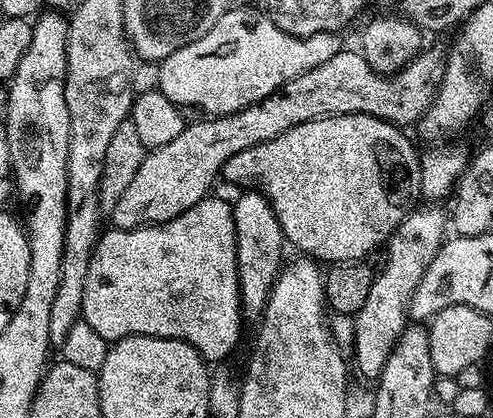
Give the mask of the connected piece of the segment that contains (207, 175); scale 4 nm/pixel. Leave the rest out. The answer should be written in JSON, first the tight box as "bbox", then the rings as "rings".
{"bbox":[110,47,445,229],"rings":[[[344,47],[338,55],[326,59],[326,63],[318,63],[318,67],[290,79],[290,83],[286,83],[278,91],[266,95],[266,99],[242,111],[228,113],[225,117],[200,119],[204,121],[196,121],[193,125],[192,122],[185,124],[181,134],[175,136],[170,143],[145,152],[142,167],[138,167],[130,187],[126,187],[122,199],[118,199],[118,203],[114,203],[110,211],[111,224],[118,229],[140,229],[143,225],[166,223],[182,211],[190,211],[194,203],[211,194],[224,164],[234,155],[238,155],[238,151],[246,151],[246,147],[258,147],[258,143],[266,143],[282,135],[282,131],[290,131],[290,127],[298,127],[298,123],[313,121],[316,117],[333,117],[336,113],[361,113],[388,121],[391,125],[415,126],[436,98],[436,89],[440,86],[444,74],[445,50],[428,48],[421,48],[420,54],[397,73],[379,73],[370,67],[370,63],[366,63],[364,56],[355,48]]]}

